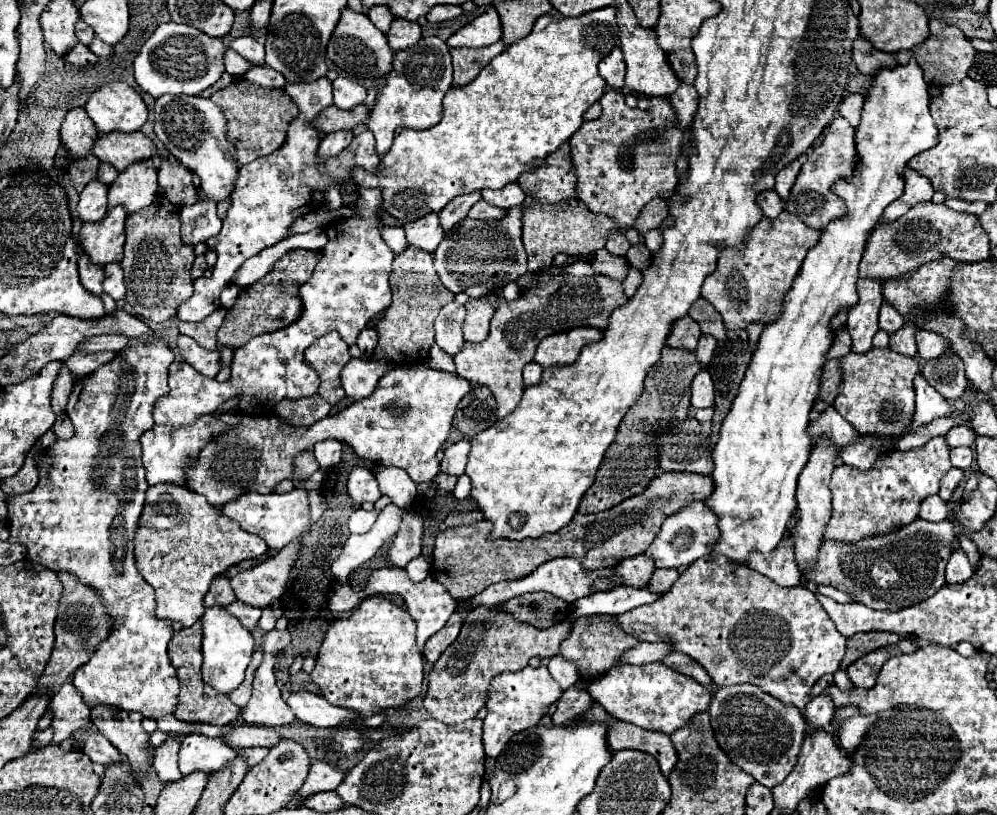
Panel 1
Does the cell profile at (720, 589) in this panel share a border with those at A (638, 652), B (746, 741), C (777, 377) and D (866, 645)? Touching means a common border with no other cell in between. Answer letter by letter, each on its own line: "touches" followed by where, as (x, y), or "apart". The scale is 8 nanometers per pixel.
A: touches (660, 641)
B: touches (766, 692)
C: touches (727, 560)
D: touches (844, 653)

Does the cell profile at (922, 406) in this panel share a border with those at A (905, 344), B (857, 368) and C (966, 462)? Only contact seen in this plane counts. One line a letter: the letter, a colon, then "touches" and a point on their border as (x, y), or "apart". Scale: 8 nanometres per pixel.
A: apart
B: touches (914, 400)
C: apart

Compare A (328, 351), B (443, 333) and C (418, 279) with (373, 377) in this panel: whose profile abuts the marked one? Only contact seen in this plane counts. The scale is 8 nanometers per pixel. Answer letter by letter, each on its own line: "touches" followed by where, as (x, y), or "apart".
A: touches (340, 379)
B: apart
C: touches (382, 359)

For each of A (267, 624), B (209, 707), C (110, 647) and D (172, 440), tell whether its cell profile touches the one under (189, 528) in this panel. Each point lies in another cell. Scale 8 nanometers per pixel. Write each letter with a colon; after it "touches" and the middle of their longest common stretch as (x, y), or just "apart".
A: apart
B: touches (192, 625)
C: touches (136, 567)
D: touches (167, 482)

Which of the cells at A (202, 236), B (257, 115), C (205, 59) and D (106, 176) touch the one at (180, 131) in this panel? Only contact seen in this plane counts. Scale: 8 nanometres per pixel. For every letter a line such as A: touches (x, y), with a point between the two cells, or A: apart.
A: touches (209, 199)
B: touches (227, 129)
C: touches (178, 94)
D: apart

